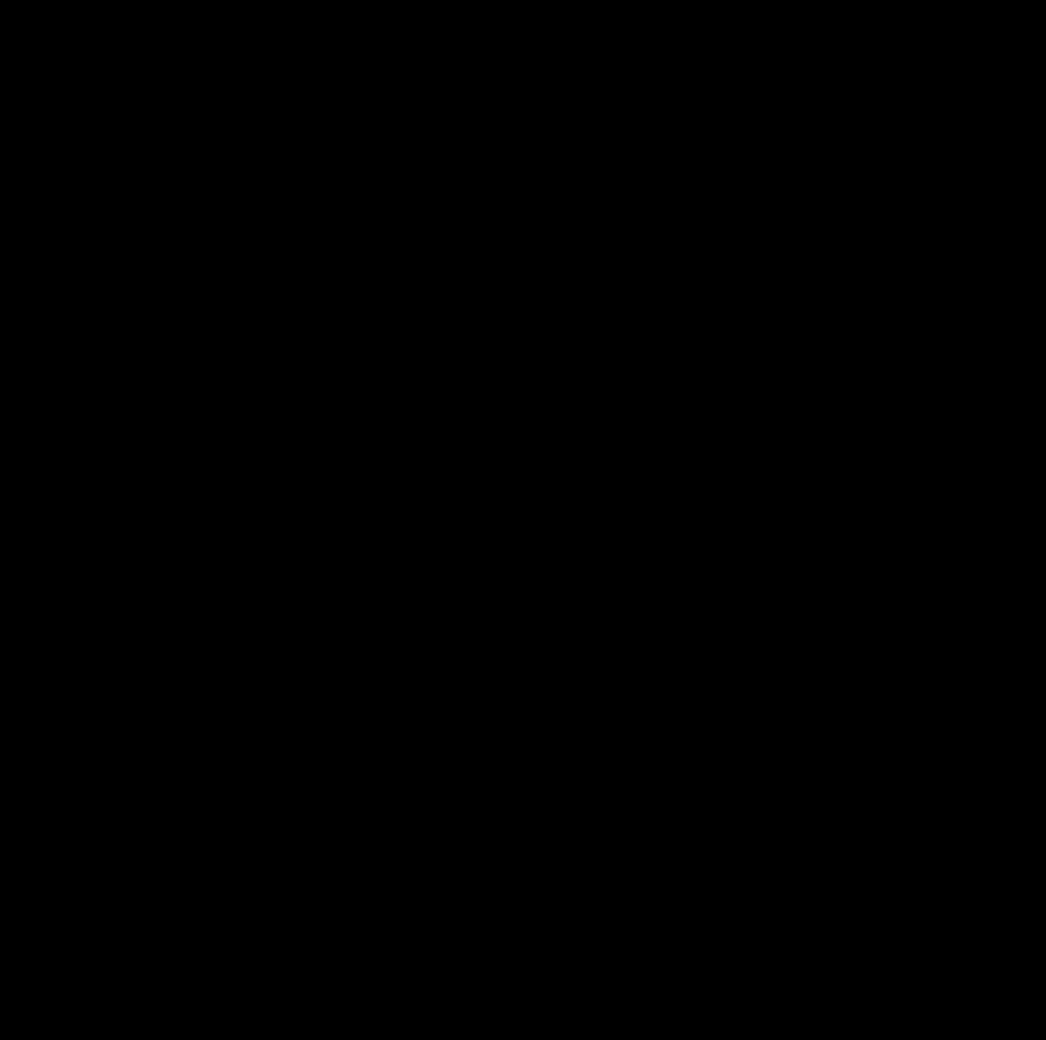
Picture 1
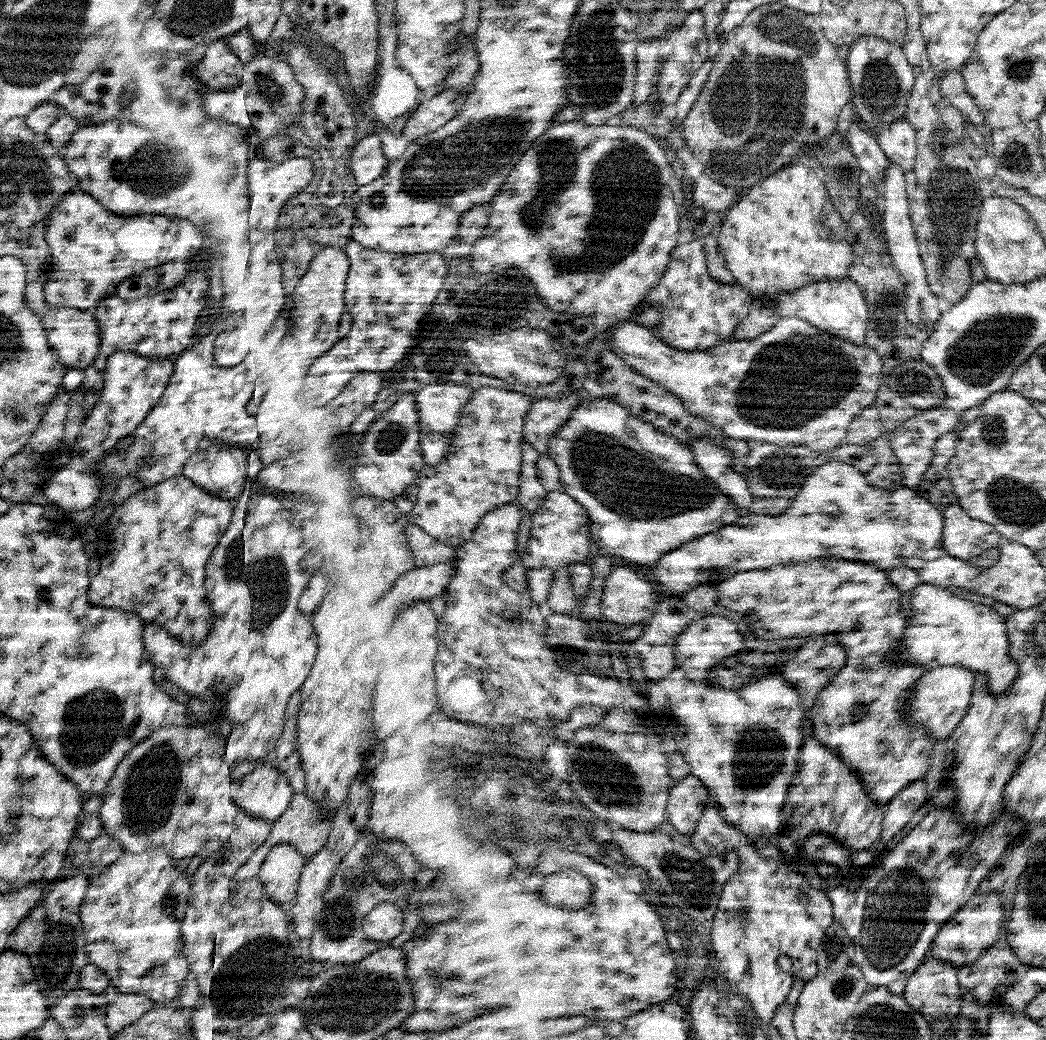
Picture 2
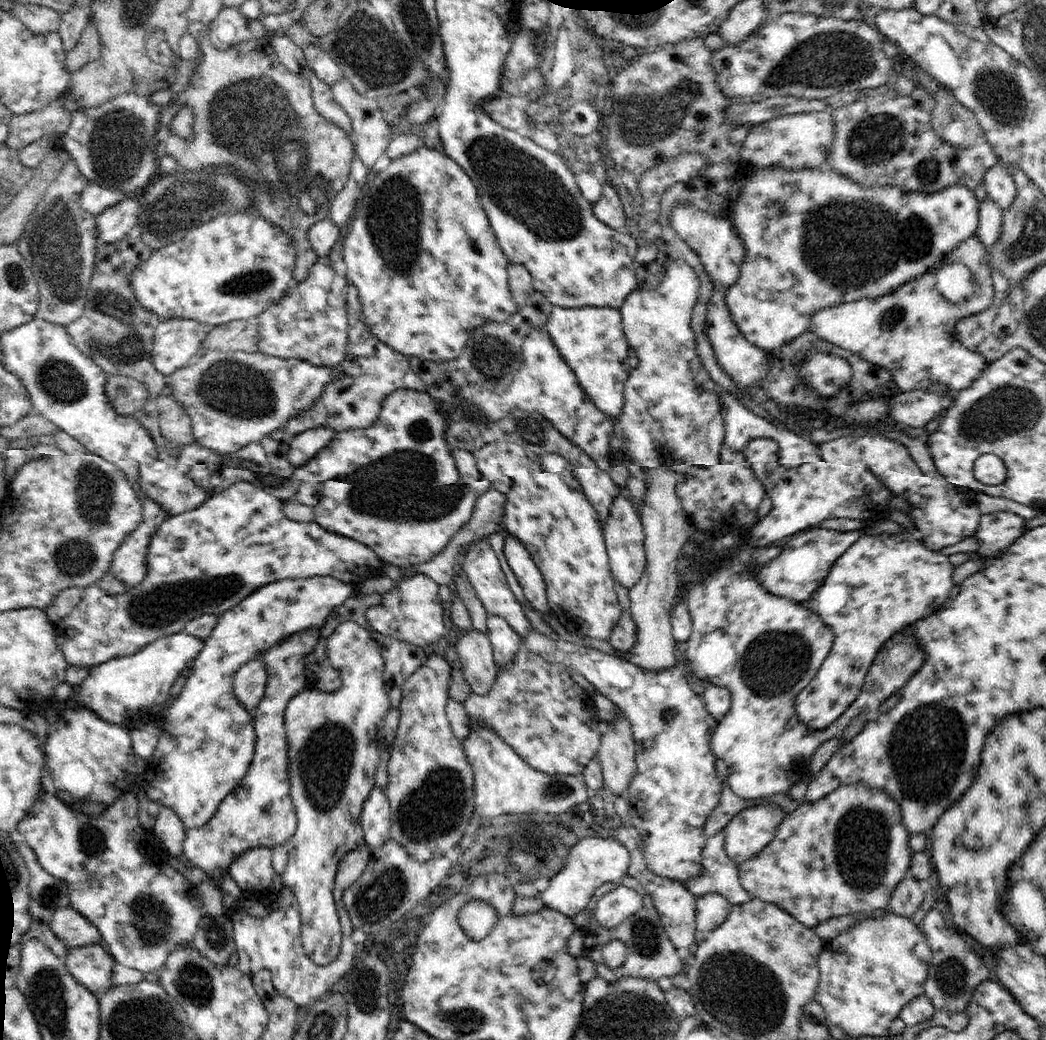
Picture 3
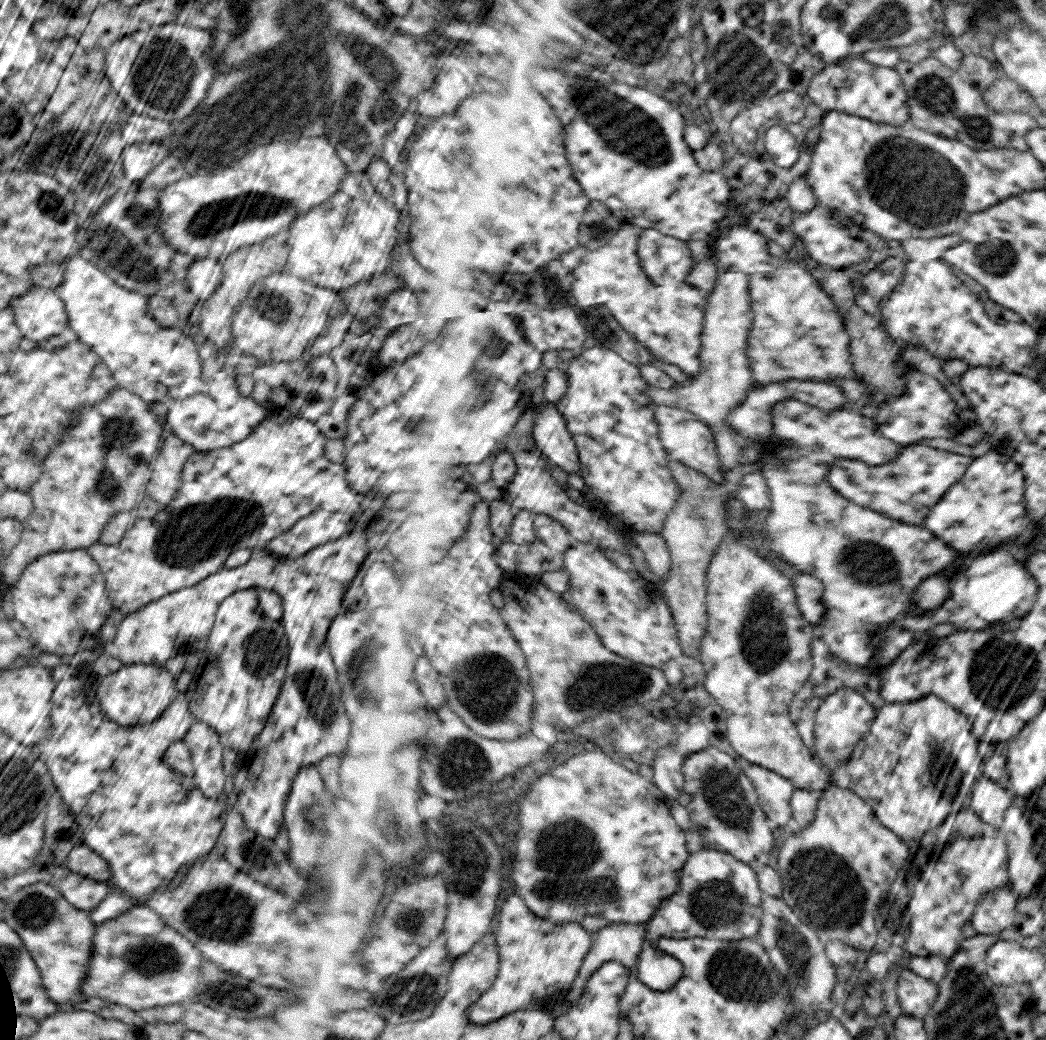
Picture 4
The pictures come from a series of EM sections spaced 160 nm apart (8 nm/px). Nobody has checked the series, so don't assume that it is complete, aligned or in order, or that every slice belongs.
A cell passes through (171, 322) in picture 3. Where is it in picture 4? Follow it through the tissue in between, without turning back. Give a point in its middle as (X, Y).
(206, 275)

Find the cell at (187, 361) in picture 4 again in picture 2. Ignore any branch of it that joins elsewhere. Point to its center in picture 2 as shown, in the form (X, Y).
(971, 355)

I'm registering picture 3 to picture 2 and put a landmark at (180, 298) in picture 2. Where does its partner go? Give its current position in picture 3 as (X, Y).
(822, 387)

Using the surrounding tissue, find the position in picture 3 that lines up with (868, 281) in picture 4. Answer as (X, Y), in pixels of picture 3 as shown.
(747, 365)

